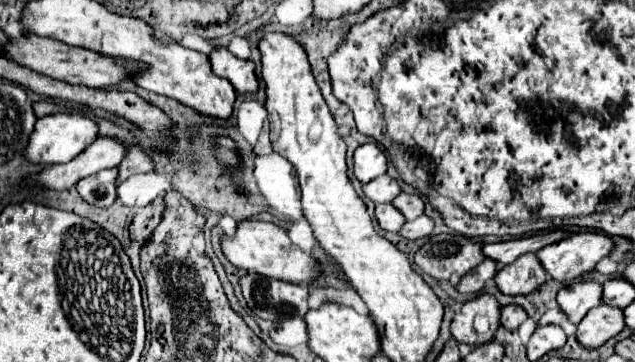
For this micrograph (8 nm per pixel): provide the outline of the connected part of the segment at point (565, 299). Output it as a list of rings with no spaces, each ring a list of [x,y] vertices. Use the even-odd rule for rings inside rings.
[[[579,280],[557,294],[557,304],[563,314],[567,314],[567,320],[573,324],[579,324],[585,314],[601,304],[601,284],[597,282],[585,282]]]

